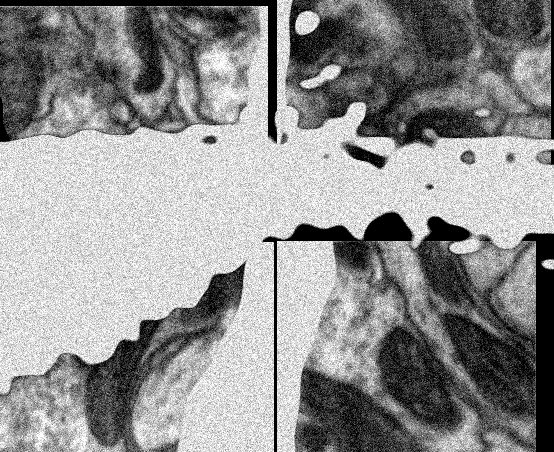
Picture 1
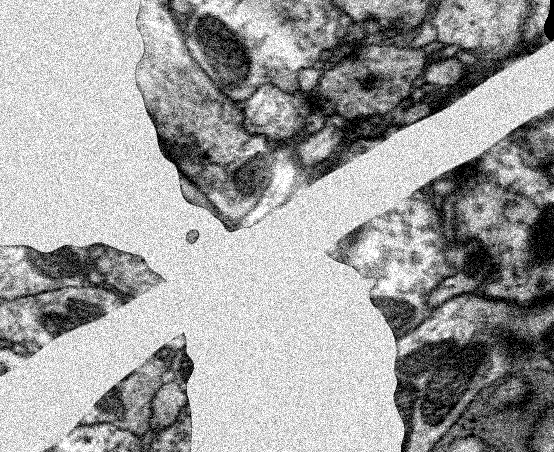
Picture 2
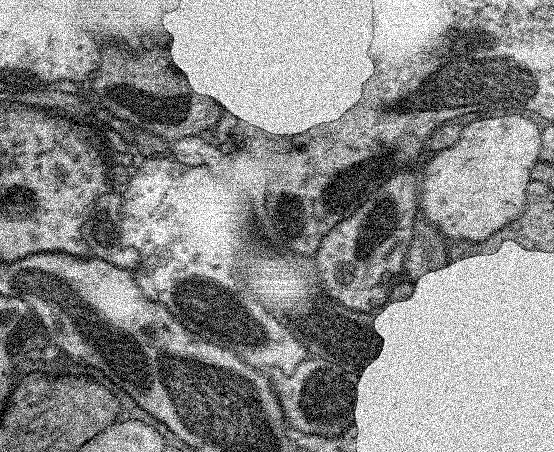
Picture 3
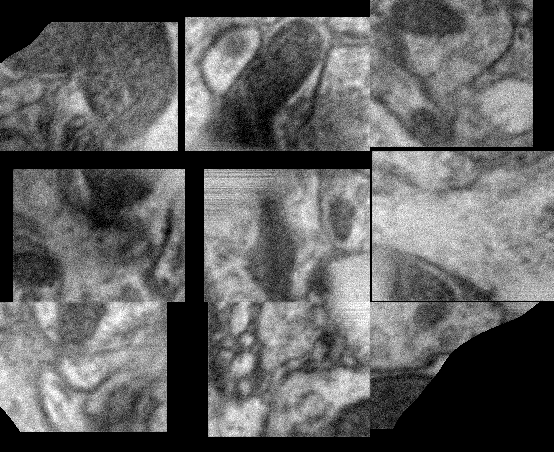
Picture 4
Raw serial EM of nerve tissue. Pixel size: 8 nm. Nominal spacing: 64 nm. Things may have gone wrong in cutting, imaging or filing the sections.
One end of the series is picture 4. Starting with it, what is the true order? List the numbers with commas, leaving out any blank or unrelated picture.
4, 2, 3, 1

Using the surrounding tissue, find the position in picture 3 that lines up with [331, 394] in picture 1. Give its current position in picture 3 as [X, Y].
[246, 245]

